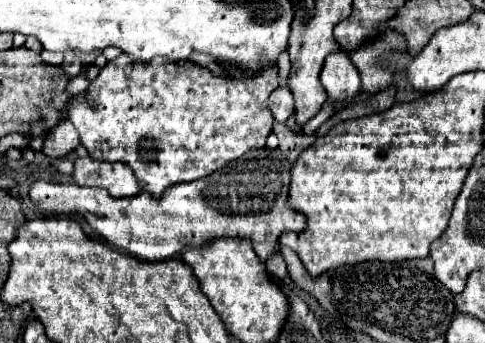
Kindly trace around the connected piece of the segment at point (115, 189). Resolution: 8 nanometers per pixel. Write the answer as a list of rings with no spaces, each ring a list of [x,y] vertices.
[[[90,157],[74,161],[74,181],[84,187],[102,187],[116,197],[132,197],[140,193],[132,169],[124,163],[106,163]]]

